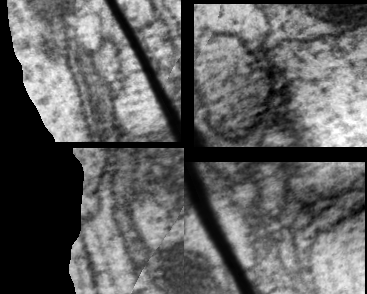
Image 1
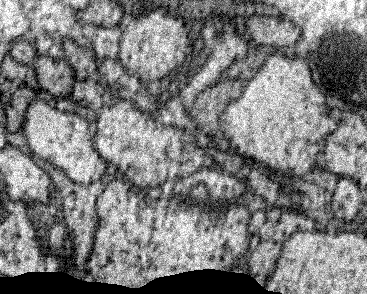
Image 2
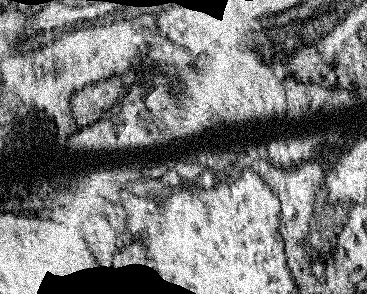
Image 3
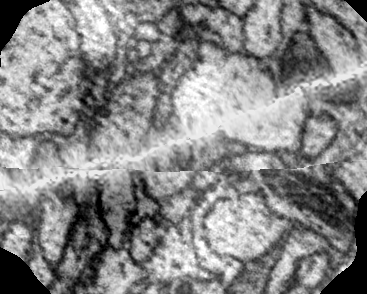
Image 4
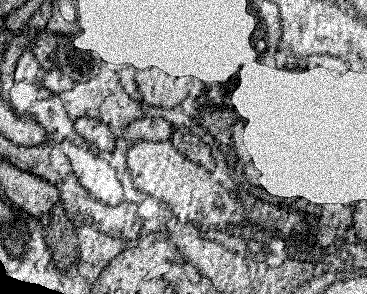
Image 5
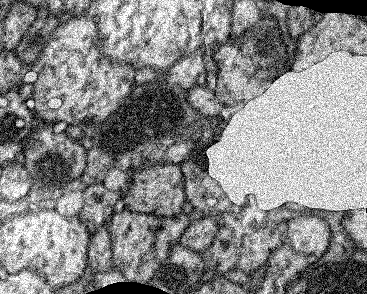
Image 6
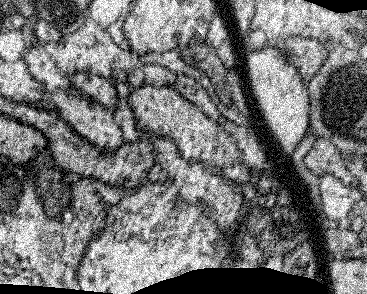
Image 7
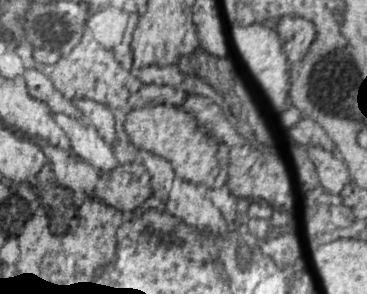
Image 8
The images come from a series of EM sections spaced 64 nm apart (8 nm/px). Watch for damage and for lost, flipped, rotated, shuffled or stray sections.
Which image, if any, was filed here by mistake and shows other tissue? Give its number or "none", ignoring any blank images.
6

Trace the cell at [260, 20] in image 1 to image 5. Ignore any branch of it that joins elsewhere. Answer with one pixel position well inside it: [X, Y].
[92, 171]

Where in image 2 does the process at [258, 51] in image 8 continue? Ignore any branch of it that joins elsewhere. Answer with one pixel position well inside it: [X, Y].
[281, 122]

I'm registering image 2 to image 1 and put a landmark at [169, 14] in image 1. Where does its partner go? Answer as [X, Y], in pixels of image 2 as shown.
[52, 104]

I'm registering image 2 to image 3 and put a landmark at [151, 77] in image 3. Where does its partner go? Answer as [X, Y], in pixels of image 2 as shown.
[223, 11]

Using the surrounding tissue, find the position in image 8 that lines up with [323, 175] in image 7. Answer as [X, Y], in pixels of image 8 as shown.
[314, 153]

